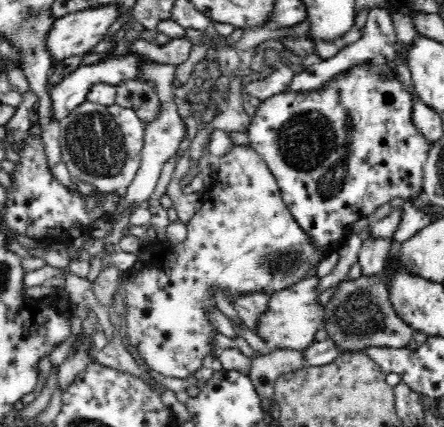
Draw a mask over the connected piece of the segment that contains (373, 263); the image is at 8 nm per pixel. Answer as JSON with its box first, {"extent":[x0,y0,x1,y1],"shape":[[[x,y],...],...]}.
{"extent":[357,235,393,275],"shape":[[[371,235],[368,239],[363,240],[357,258],[362,273],[368,273],[368,275],[380,273],[393,245],[392,239],[373,238]]]}

